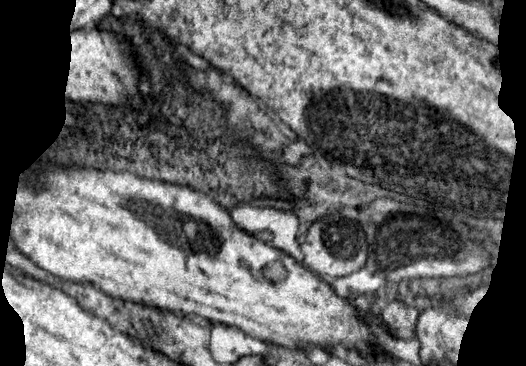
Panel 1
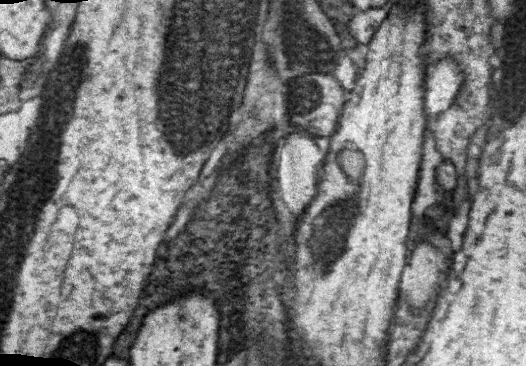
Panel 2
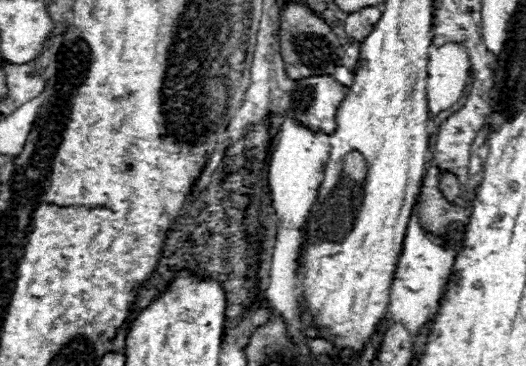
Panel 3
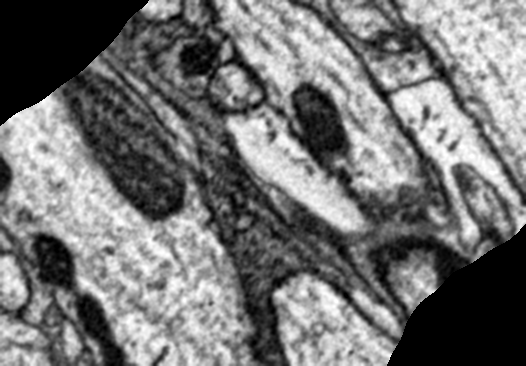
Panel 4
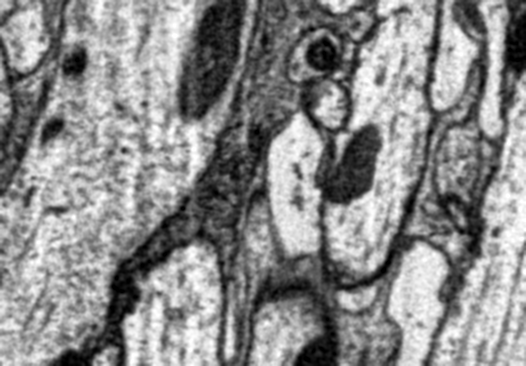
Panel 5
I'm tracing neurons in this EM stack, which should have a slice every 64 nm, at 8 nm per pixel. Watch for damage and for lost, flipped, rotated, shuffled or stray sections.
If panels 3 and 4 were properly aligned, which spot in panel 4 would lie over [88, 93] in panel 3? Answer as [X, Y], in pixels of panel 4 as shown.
[85, 266]

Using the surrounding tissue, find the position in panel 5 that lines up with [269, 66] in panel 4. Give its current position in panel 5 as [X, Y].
[359, 116]

